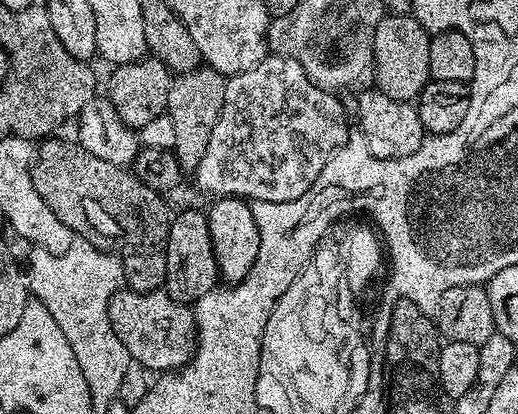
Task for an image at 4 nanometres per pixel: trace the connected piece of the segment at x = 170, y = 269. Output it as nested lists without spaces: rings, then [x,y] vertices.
[[[202,209],[183,210],[180,214],[178,211],[171,219],[165,243],[165,293],[178,302],[194,304],[201,296],[216,289],[219,281],[219,269],[213,256],[213,240],[209,236],[206,213]]]

